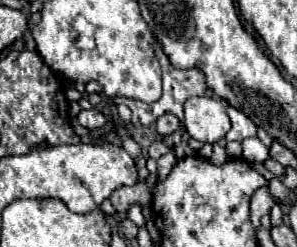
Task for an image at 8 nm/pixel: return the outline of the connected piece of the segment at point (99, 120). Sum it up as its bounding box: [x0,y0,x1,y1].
[77,108,107,130]

